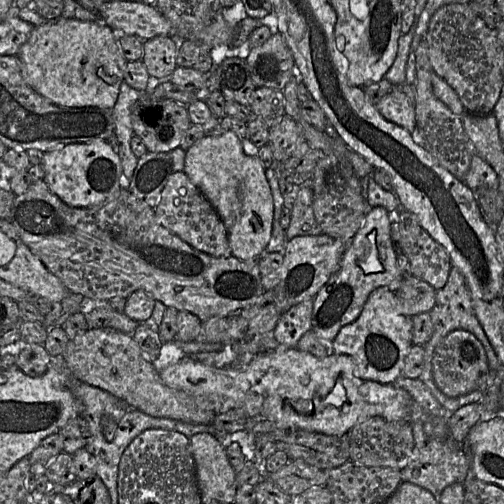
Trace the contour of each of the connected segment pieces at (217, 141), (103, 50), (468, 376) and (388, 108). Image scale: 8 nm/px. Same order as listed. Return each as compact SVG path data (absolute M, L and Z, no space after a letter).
M213 130L185 153L184 172L222 220L232 255L242 261L258 259L271 238L274 210L271 189L260 159L247 154L232 131Z
M60 17L35 26L29 39L18 53L24 68L26 82L38 93L60 106L101 107L112 109L117 101L120 85L124 81L126 61L117 33L100 17L95 21L82 21Z
M466 330L450 332L436 347L432 359L432 373L436 386L449 397L465 395L478 387L480 376L489 371L485 349L476 336Z
M394 89L381 98L375 106L385 119L415 135L415 104L412 98L406 94L403 89Z

